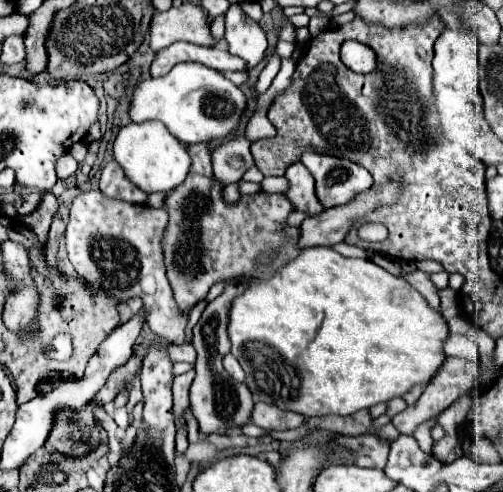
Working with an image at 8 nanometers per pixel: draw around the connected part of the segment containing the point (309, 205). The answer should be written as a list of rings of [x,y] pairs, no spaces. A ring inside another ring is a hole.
[[[295,163],[285,173],[289,187],[285,191],[287,199],[291,199],[291,205],[297,211],[305,211],[307,215],[317,215],[325,207],[315,199],[315,183],[313,175],[305,169],[303,163]]]

